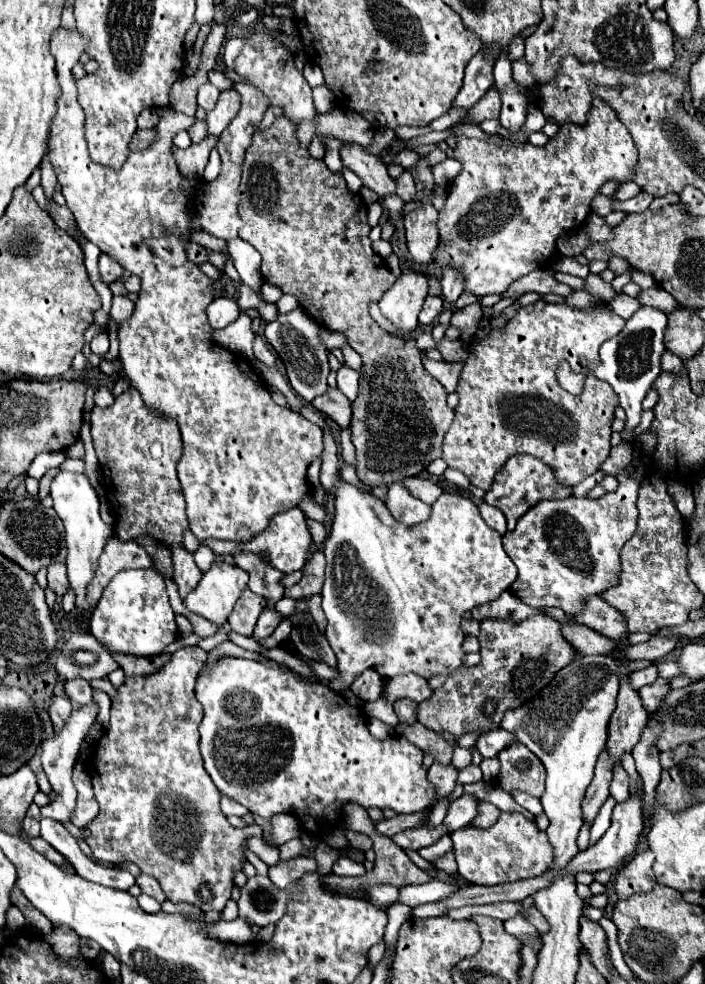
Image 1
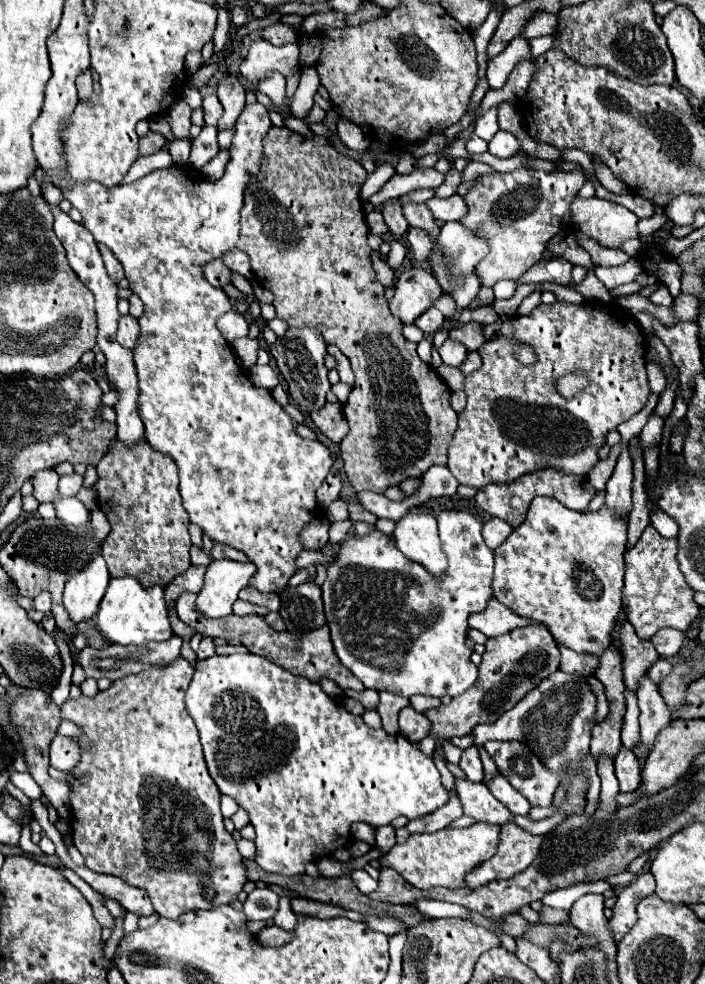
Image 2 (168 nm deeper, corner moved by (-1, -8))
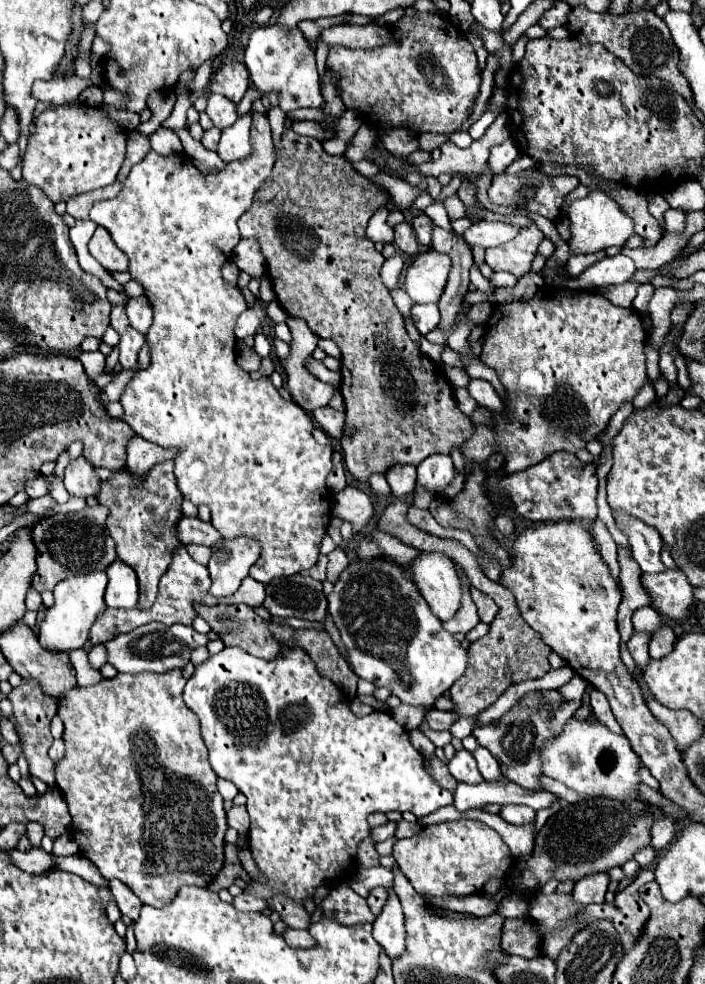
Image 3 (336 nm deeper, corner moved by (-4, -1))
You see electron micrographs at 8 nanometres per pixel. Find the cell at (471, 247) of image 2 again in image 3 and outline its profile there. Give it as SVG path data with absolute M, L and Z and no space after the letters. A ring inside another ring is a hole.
M481 221L471 225L471 229L467 229L463 233L463 239L473 247L473 245L481 245L483 249L487 247L497 247L501 243L507 243L509 239L513 239L517 233L521 231L521 227L511 225L511 223L501 223L501 221Z

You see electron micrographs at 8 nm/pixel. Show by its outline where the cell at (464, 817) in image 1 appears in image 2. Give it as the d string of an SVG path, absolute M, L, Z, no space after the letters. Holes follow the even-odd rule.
M456 780L456 790L462 802L464 816L474 818L476 822L490 822L498 826L512 820L512 812L494 798L494 794L488 790L486 784Z

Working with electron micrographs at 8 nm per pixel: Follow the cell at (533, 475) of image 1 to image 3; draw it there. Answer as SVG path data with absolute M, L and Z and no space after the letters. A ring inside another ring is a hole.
M557 451L545 461L505 477L503 489L513 499L517 513L533 521L561 521L561 519L589 519L597 517L597 469L593 463L581 463L573 453Z

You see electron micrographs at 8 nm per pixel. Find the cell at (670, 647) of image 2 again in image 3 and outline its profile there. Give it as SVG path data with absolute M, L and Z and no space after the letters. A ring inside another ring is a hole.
M639 607L633 615L631 615L633 627L639 631L645 631L649 635L653 635L653 631L661 625L661 617L653 607Z

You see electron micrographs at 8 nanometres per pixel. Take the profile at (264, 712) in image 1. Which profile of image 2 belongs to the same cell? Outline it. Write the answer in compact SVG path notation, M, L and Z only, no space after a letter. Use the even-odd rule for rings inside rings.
M214 654L212 658L198 660L196 662L196 672L190 682L190 688L186 692L186 710L196 722L196 728L200 732L200 742L204 748L208 772L216 786L220 788L222 794L234 798L240 808L244 808L250 816L250 822L256 830L256 862L260 864L262 870L266 872L276 872L284 876L294 876L304 872L306 862L318 862L324 856L330 856L334 848L346 846L350 838L350 824L352 822L368 822L372 826L384 826L390 824L398 816L406 816L410 820L422 818L434 810L438 810L442 804L448 802L448 792L440 784L440 772L434 766L434 760L424 756L418 748L412 746L402 734L386 734L384 730L374 730L364 724L360 716L350 714L342 704L334 702L316 682L310 682L302 676L294 676L288 670L272 664L270 660L256 656L256 654L232 654L232 656L218 656Z

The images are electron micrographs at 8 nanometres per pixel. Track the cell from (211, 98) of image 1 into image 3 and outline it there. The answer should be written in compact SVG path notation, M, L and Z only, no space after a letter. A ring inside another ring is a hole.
M209 95L207 99L207 115L211 117L213 125L217 129L225 129L231 127L237 121L237 105L233 101L229 101L227 97L221 95Z

